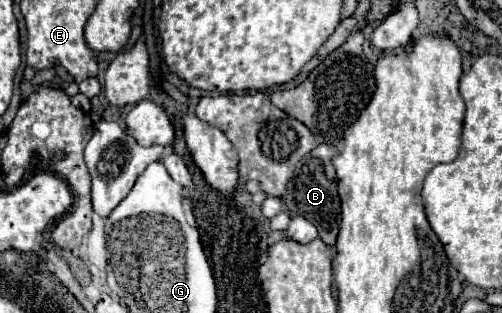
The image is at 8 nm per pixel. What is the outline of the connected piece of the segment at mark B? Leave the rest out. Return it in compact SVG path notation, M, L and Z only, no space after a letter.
M318 145L304 159L300 159L300 163L294 169L294 177L286 187L286 197L282 199L290 215L300 215L318 227L318 237L328 247L336 243L340 229L340 199L336 191L336 173L332 167L332 157L336 153L338 149L332 145Z

